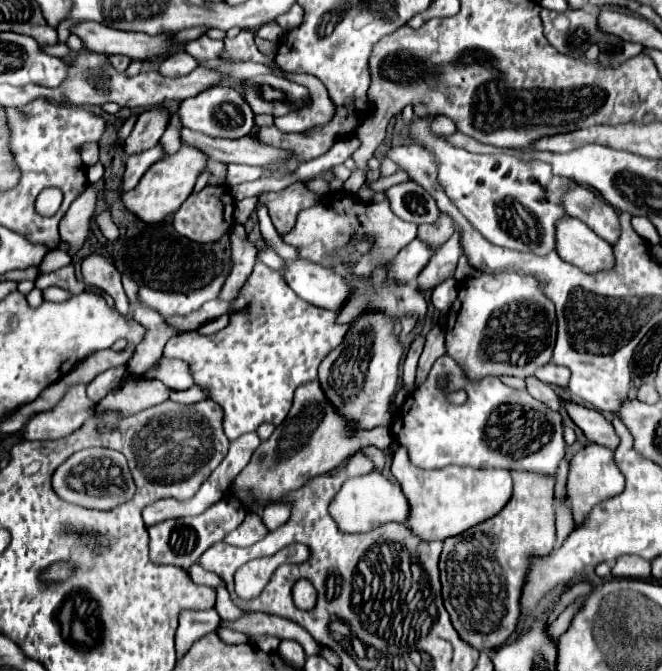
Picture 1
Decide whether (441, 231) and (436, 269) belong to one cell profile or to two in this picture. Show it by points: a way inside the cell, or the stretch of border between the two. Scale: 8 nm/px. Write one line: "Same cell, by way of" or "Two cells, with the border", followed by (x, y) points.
Two cells, with the border (436, 250), (441, 245), (443, 245), (445, 241), (448, 241), (451, 238), (451, 235), (456, 231), (457, 227)

